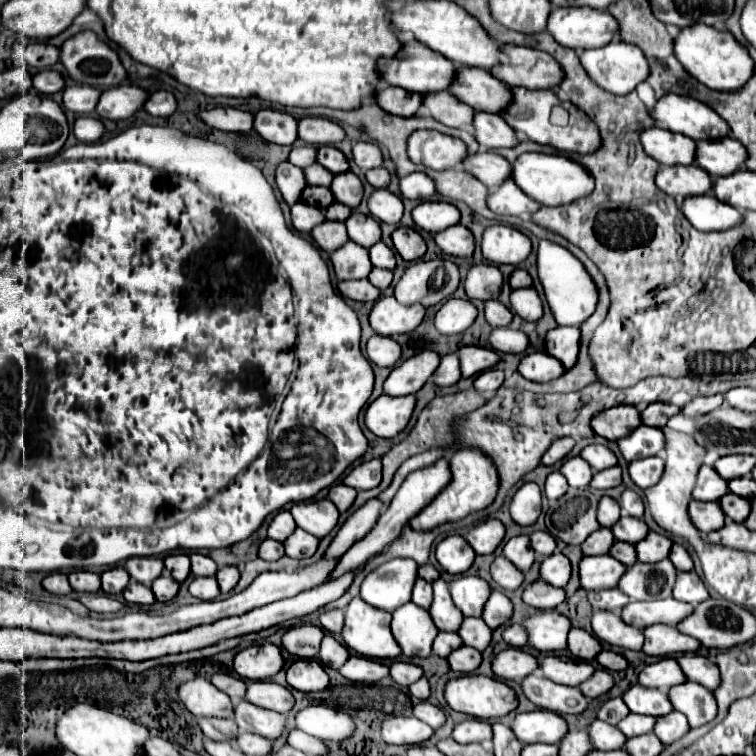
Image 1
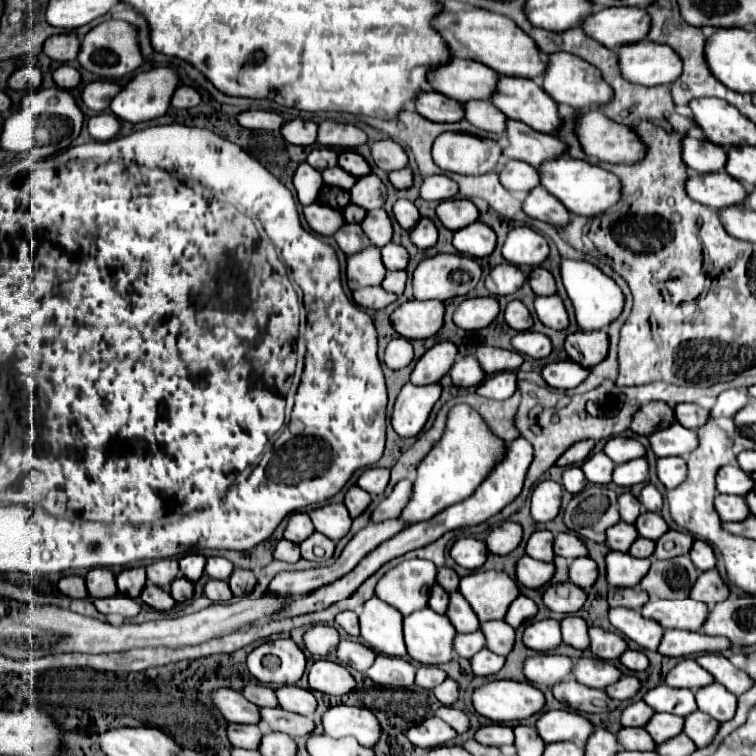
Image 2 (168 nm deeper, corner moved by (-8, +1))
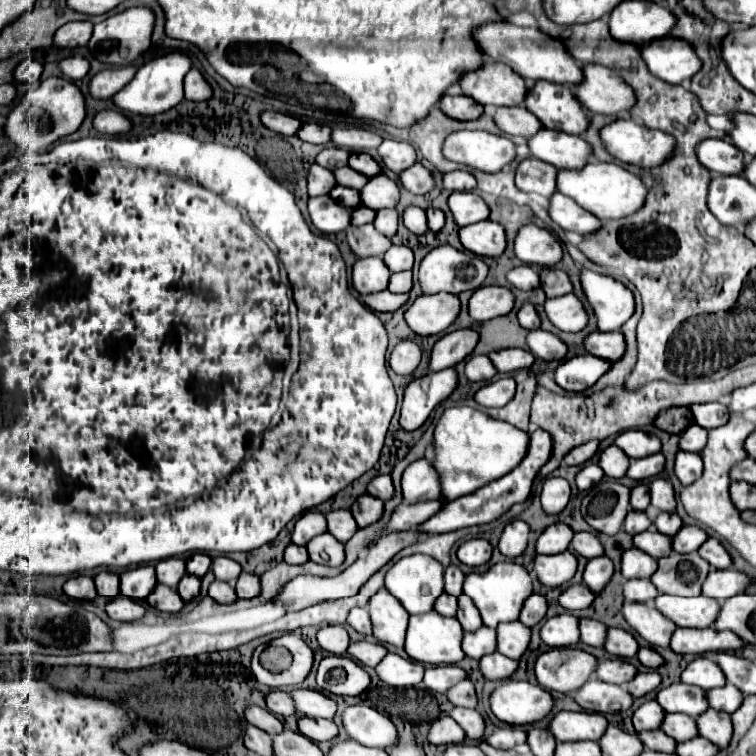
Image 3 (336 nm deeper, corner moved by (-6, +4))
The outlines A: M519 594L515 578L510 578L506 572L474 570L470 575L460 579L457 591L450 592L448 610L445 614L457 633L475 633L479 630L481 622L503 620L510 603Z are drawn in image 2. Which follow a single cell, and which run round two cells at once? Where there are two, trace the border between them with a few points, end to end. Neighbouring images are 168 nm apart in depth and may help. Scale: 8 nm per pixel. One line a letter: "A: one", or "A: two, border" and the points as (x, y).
A: two, border (457, 589), (468, 606), (480, 622)

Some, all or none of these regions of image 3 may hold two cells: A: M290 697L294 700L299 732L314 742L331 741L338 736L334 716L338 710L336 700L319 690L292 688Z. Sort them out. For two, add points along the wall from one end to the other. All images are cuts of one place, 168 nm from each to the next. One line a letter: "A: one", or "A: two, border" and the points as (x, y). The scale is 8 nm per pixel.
A: two, border (299, 717), (306, 715), (332, 719)

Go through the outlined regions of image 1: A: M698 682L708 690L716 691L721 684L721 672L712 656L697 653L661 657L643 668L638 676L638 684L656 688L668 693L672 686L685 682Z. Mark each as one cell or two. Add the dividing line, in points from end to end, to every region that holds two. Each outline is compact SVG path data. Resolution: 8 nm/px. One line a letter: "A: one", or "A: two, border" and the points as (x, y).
A: two, border (677, 656), (676, 660), (680, 670), (688, 681)

